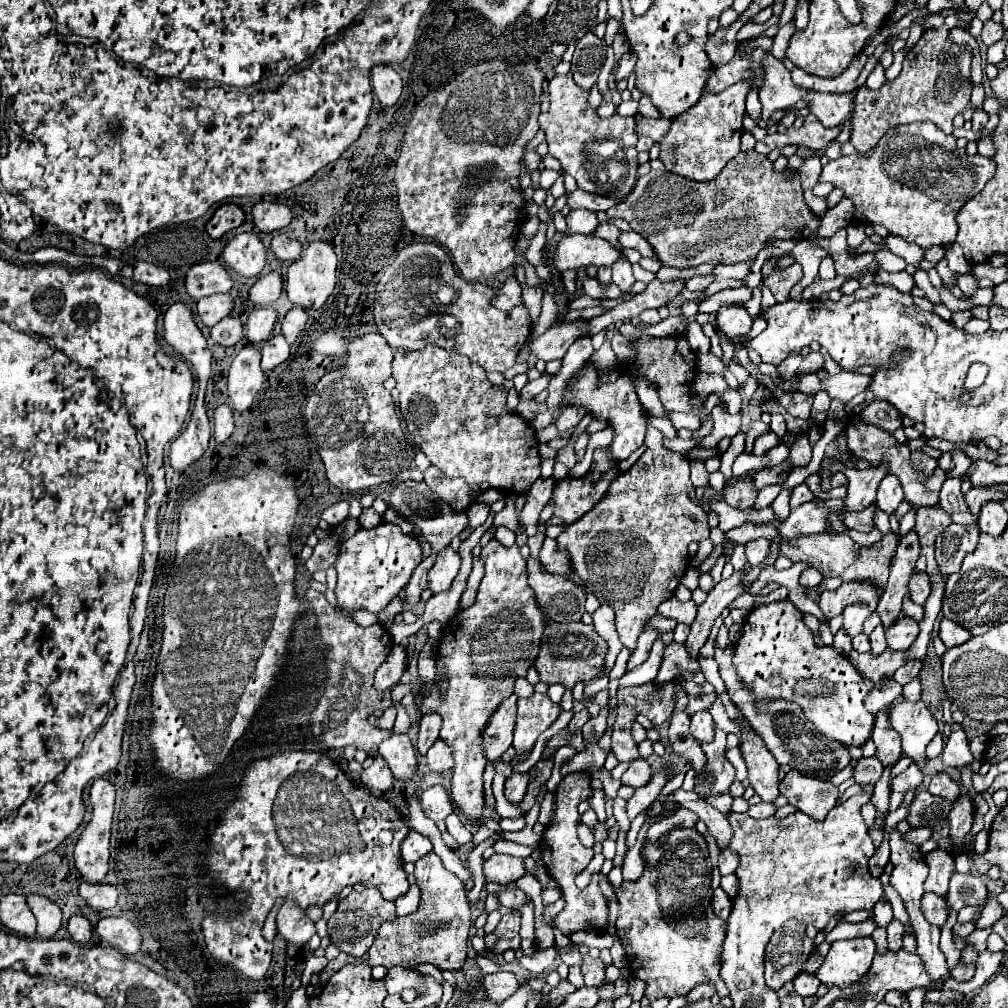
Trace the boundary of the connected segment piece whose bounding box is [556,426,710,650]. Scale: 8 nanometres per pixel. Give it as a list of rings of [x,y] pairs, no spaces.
[[[650,426],[646,452],[640,456],[640,460],[628,472],[616,476],[608,486],[604,498],[580,520],[568,524],[556,538],[558,550],[566,550],[570,554],[572,574],[582,580],[586,592],[594,594],[600,602],[606,602],[616,612],[618,636],[630,650],[636,648],[642,626],[650,616],[656,614],[656,606],[662,600],[670,598],[680,584],[688,568],[688,544],[692,540],[706,540],[710,530],[704,508],[690,500],[690,490],[694,486],[690,482],[688,458],[684,454],[668,450],[662,440],[662,432]]]

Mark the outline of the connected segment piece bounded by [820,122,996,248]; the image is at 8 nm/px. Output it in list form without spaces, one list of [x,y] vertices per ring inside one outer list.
[[[916,122],[916,124],[904,124],[888,130],[884,138],[870,152],[830,160],[822,168],[820,182],[830,182],[836,188],[844,190],[846,198],[854,202],[856,220],[882,224],[888,228],[888,232],[902,236],[906,242],[928,248],[932,244],[948,246],[950,242],[954,242],[956,230],[958,230],[954,220],[956,210],[964,202],[968,202],[970,196],[976,196],[986,186],[994,170],[996,170],[996,164],[990,158],[984,158],[980,154],[968,156],[966,150],[956,148],[956,138],[952,134],[940,132],[936,126],[932,126],[932,122]]]

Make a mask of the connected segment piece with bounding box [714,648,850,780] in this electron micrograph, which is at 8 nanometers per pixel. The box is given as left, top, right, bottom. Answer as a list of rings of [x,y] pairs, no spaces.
[[[716,648],[714,658],[720,664],[720,676],[726,684],[726,688],[730,690],[730,698],[738,704],[738,710],[744,714],[744,718],[748,718],[748,722],[752,722],[752,728],[764,738],[766,748],[774,754],[774,758],[780,764],[788,764],[790,768],[798,770],[800,774],[820,778],[820,780],[830,780],[836,772],[840,772],[842,768],[846,768],[850,764],[848,750],[844,746],[840,746],[838,742],[832,742],[830,738],[820,734],[812,726],[812,722],[806,720],[800,706],[796,706],[794,702],[784,702],[784,700],[758,702],[758,700],[752,700],[752,696],[742,688],[740,678],[736,678],[736,672],[732,666],[732,648],[728,648],[728,650]]]

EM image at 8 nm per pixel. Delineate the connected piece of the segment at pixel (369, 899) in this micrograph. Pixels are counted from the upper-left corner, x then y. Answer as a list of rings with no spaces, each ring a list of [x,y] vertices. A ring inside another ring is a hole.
[[[372,886],[372,888],[366,888],[364,892],[350,892],[350,896],[338,904],[338,910],[328,920],[328,936],[332,944],[336,944],[342,952],[352,956],[364,956],[366,950],[372,946],[372,940],[376,938],[380,924],[384,920],[394,920],[394,918],[396,918],[394,902],[384,900],[380,890]]]

